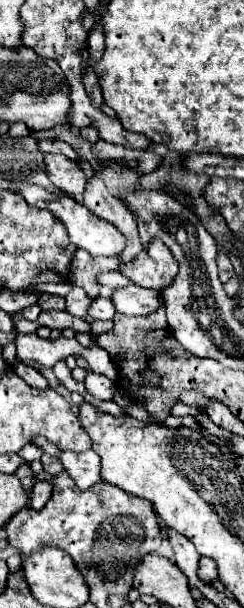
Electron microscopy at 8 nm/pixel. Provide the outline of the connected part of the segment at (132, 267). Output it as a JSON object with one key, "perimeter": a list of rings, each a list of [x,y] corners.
{"perimeter":[[[155,238],[131,262],[119,262],[117,270],[139,288],[163,290],[175,280],[179,262],[173,258],[169,248]]]}

